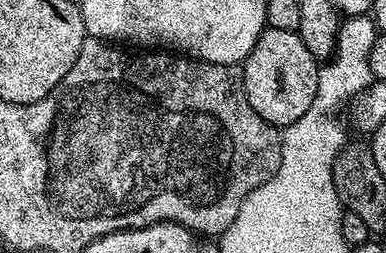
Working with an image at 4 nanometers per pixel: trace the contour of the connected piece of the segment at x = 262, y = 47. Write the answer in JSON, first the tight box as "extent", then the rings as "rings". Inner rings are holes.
{"extent":[242,27,320,127],"rings":[[[265,27],[258,43],[254,43],[250,55],[242,62],[242,72],[250,107],[254,107],[254,111],[271,125],[283,127],[302,119],[316,98],[320,74],[318,58],[310,55],[306,43],[302,43],[297,32]]]}

